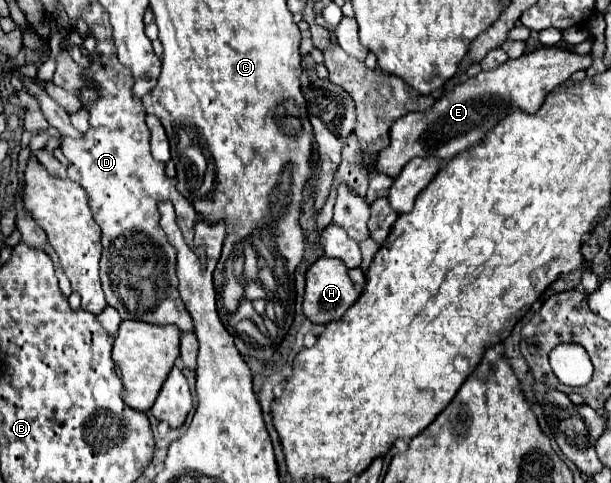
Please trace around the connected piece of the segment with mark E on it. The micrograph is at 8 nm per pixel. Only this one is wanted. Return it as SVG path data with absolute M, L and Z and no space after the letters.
M543 46L531 54L523 54L521 58L507 60L493 70L483 70L477 76L459 82L453 90L443 92L441 98L437 98L435 104L425 112L411 112L401 116L391 126L389 146L383 148L377 156L375 172L397 178L403 166L413 158L439 158L447 162L465 148L471 148L483 140L485 132L489 132L513 108L529 114L537 112L553 88L569 80L573 72L587 70L589 66L589 54L579 56L561 46Z

